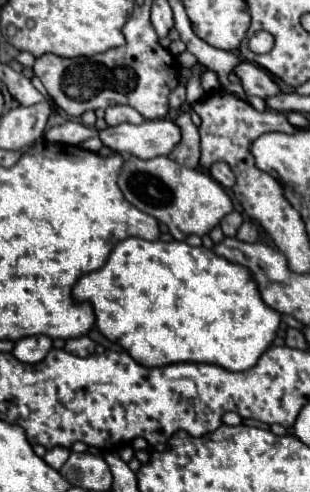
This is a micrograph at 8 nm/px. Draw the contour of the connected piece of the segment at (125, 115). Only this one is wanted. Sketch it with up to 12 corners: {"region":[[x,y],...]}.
{"region":[[109,106],[105,122],[139,124],[145,118],[131,106]]}

